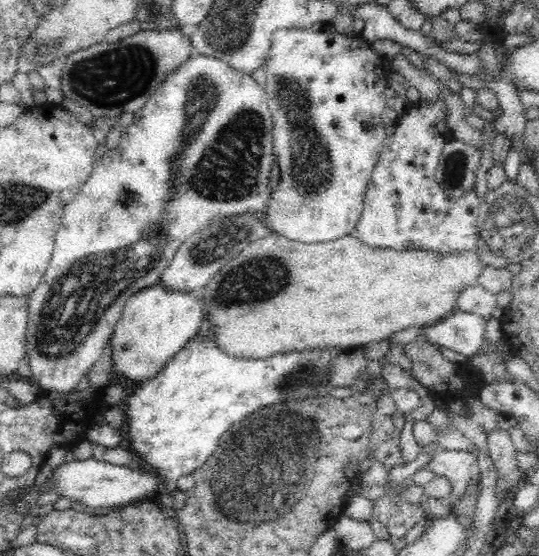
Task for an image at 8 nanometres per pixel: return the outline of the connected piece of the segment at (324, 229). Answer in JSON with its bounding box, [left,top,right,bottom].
[263,28,393,244]

